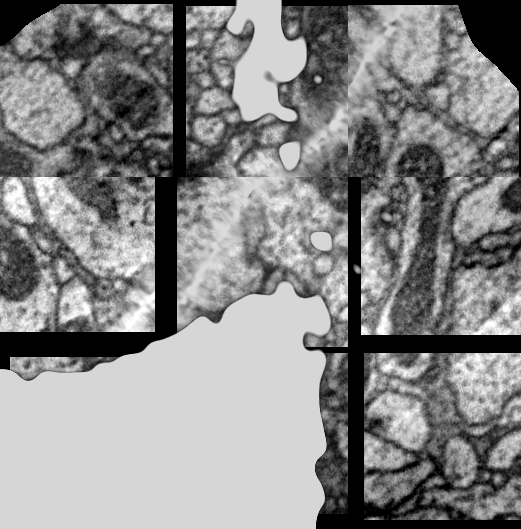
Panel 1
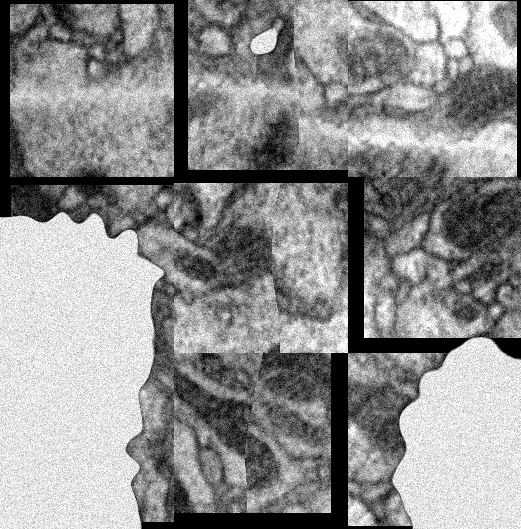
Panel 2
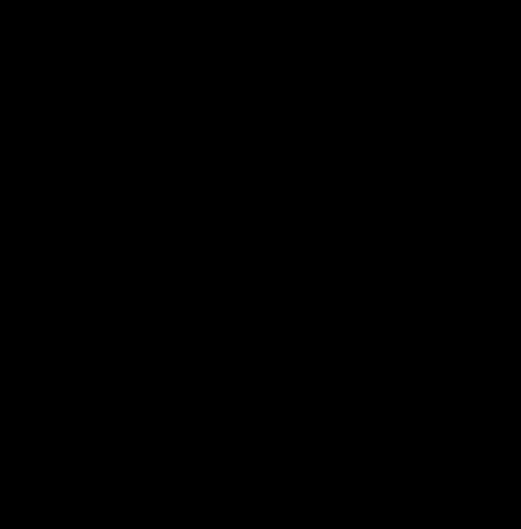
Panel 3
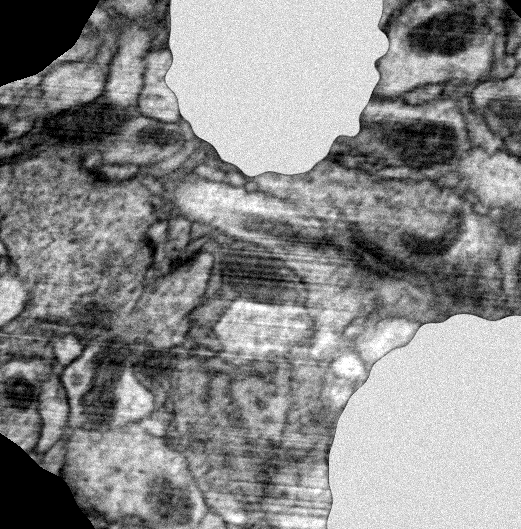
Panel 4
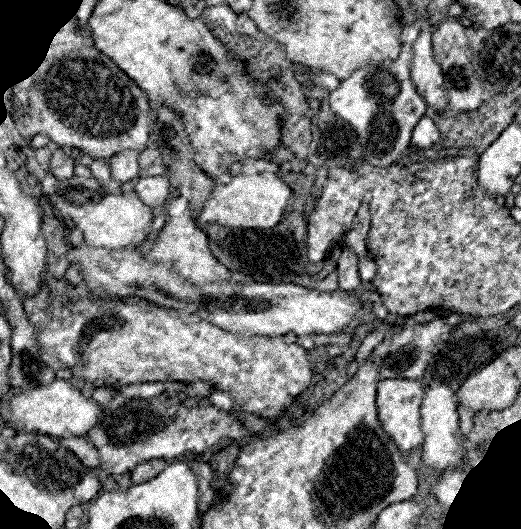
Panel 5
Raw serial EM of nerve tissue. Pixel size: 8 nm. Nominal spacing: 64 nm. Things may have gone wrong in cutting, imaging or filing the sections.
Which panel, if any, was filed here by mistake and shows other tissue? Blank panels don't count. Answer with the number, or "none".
none

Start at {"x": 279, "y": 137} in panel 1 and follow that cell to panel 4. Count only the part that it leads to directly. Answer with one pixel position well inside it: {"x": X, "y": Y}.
{"x": 354, "y": 330}

